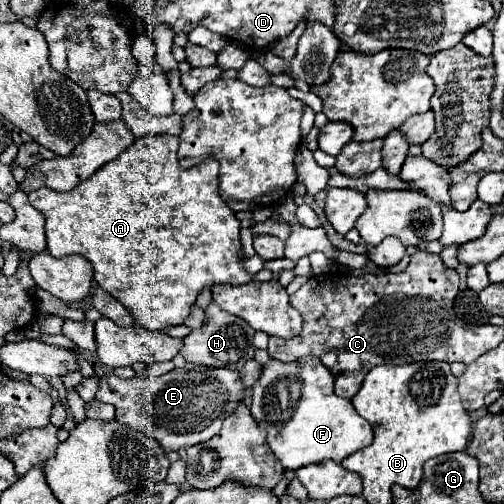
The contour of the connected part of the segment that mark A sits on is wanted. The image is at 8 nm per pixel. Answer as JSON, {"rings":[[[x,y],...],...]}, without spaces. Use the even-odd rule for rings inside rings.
{"rings":[[[173,135],[139,137],[127,151],[105,163],[89,181],[75,189],[59,193],[41,187],[29,193],[29,203],[45,217],[47,251],[53,257],[71,253],[85,257],[93,265],[95,281],[125,303],[125,307],[133,311],[133,317],[151,331],[181,325],[205,285],[243,285],[251,281],[251,273],[243,269],[243,263],[237,257],[241,225],[217,193],[217,159],[209,157],[195,167],[183,169],[177,159],[177,145],[179,139]]]}

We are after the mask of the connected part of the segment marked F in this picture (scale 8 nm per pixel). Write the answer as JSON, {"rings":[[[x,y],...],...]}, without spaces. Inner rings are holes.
{"rings":[[[303,357],[291,363],[269,359],[261,379],[253,385],[251,413],[267,431],[267,443],[285,469],[299,469],[309,463],[333,459],[341,463],[351,453],[373,441],[373,429],[349,399],[333,393],[333,375],[317,357]]]}

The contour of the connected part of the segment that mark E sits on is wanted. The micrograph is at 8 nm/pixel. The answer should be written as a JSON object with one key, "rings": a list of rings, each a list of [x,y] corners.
{"rings":[[[187,363],[161,377],[119,379],[105,375],[99,379],[97,399],[117,409],[117,421],[147,433],[165,451],[177,451],[211,439],[221,429],[223,419],[235,411],[237,401],[245,397],[243,393],[245,387],[237,371]]]}

